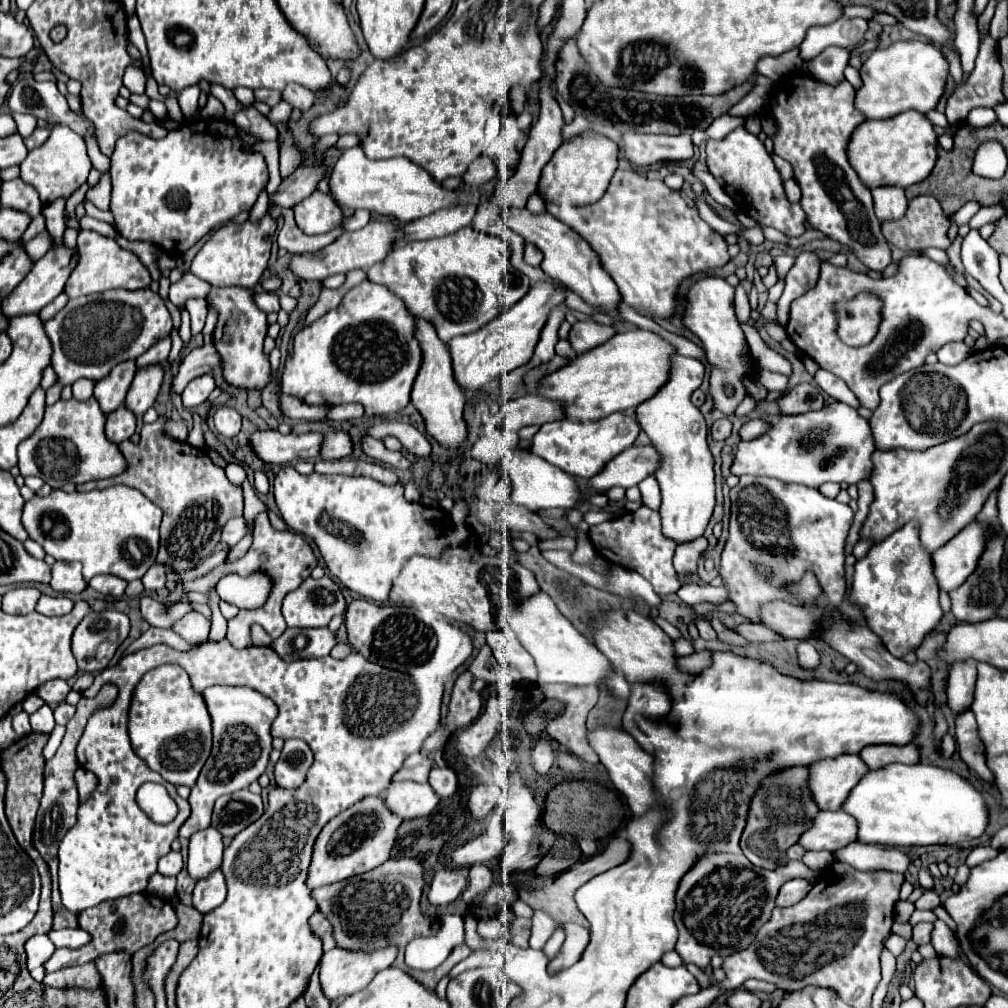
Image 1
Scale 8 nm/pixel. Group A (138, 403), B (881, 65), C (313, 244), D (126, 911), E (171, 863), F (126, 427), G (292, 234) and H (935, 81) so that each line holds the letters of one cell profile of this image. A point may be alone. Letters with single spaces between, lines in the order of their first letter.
A
B H
C G
D
E
F

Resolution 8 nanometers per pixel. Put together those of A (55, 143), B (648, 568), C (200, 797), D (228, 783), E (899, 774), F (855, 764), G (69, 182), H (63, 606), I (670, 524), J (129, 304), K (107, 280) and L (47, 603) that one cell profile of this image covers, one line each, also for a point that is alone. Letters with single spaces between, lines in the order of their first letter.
A G
B
C D
E
F
H L
I
J
K

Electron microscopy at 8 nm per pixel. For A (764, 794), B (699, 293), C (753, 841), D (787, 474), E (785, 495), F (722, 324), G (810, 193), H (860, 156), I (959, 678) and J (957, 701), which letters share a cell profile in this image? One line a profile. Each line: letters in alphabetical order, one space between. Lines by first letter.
A C
B F
D
E
G
H
I J

